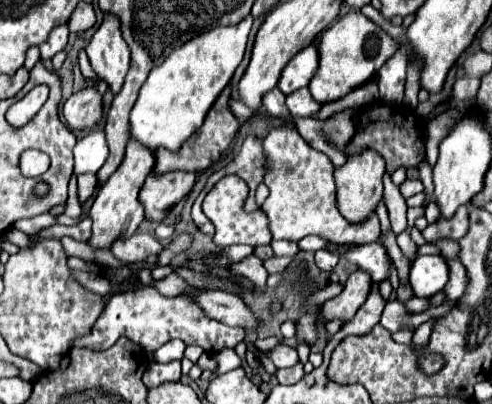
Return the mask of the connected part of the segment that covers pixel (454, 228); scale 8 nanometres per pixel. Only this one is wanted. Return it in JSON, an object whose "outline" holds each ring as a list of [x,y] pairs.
{"outline":[[[461,205],[453,217],[449,217],[449,219],[439,217],[435,223],[427,225],[423,229],[423,237],[427,241],[435,241],[439,237],[451,237],[451,239],[459,241],[467,233],[467,229],[469,229],[469,215],[467,215],[467,207]]]}

